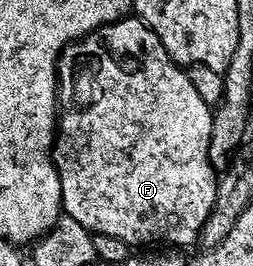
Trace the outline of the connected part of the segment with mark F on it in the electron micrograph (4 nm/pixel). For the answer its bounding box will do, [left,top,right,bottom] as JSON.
[53,16,218,248]

